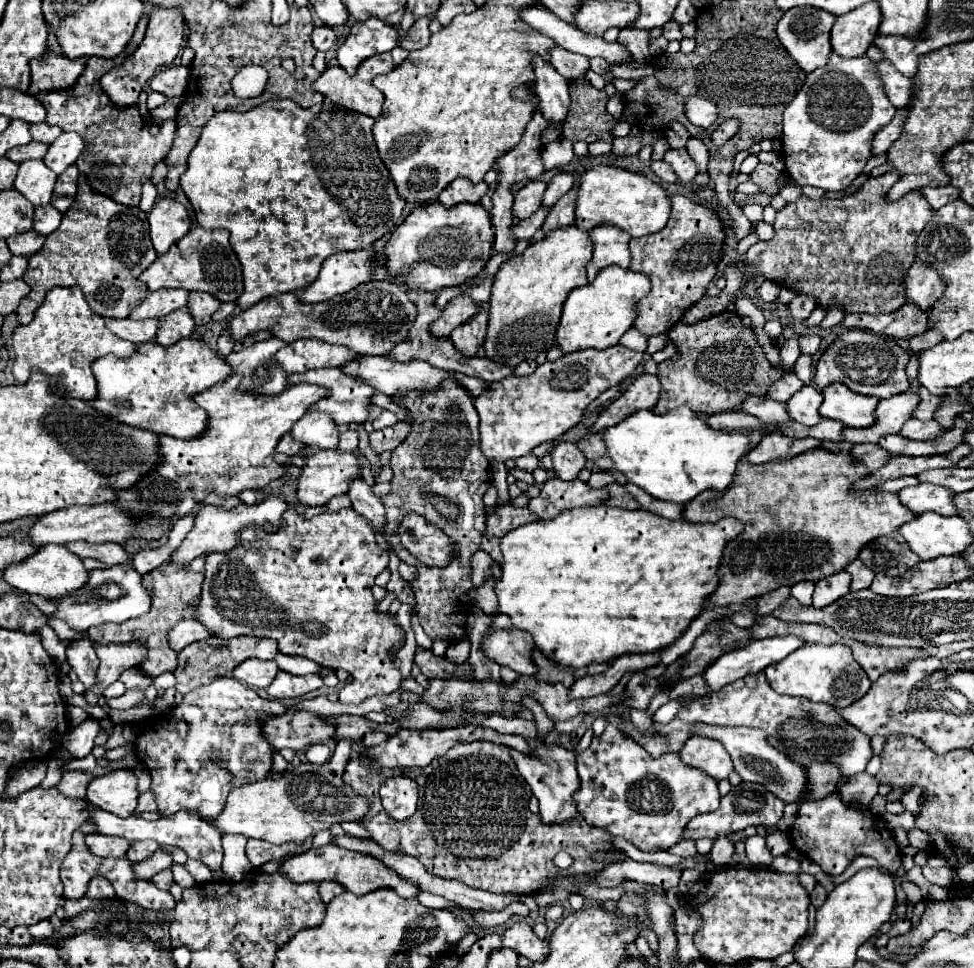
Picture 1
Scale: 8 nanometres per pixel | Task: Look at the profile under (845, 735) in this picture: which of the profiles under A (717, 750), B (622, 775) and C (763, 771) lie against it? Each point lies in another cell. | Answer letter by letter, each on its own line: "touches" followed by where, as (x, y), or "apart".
A: touches (683, 743)
B: touches (644, 746)
C: touches (752, 727)

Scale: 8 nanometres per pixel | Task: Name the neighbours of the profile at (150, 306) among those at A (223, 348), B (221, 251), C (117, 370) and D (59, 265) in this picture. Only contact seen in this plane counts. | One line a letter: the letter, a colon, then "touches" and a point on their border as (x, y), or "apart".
A: apart
B: touches (170, 287)
C: apart
D: touches (138, 304)

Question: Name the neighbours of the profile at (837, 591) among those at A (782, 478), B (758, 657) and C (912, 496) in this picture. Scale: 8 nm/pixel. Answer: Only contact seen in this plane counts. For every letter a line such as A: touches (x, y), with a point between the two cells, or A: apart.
A: touches (828, 575)
B: apart
C: apart

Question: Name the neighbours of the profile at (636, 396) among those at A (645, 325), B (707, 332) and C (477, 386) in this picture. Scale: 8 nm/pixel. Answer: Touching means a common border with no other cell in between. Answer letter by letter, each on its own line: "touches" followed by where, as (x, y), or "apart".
A: apart
B: touches (659, 391)
C: apart

